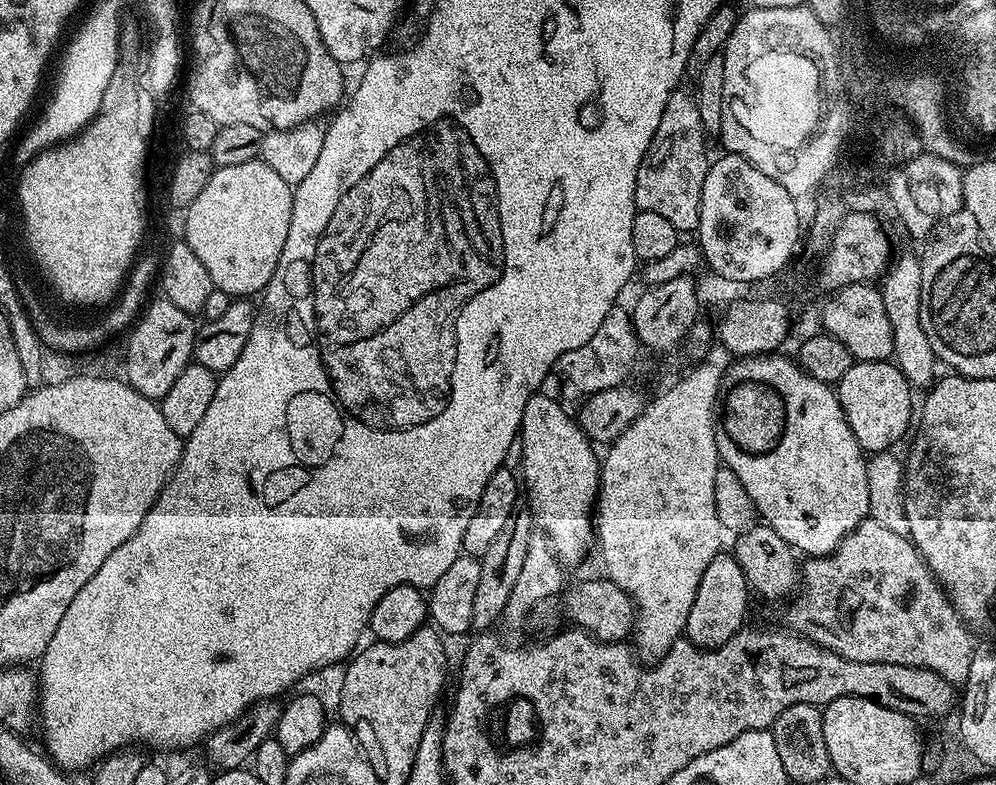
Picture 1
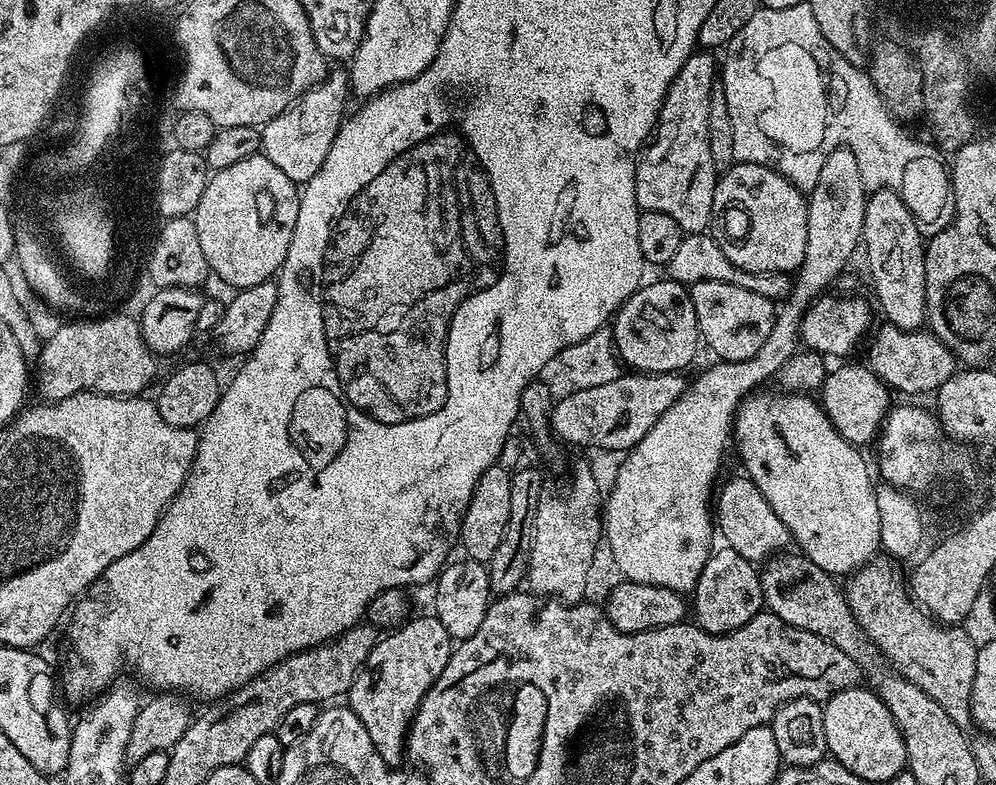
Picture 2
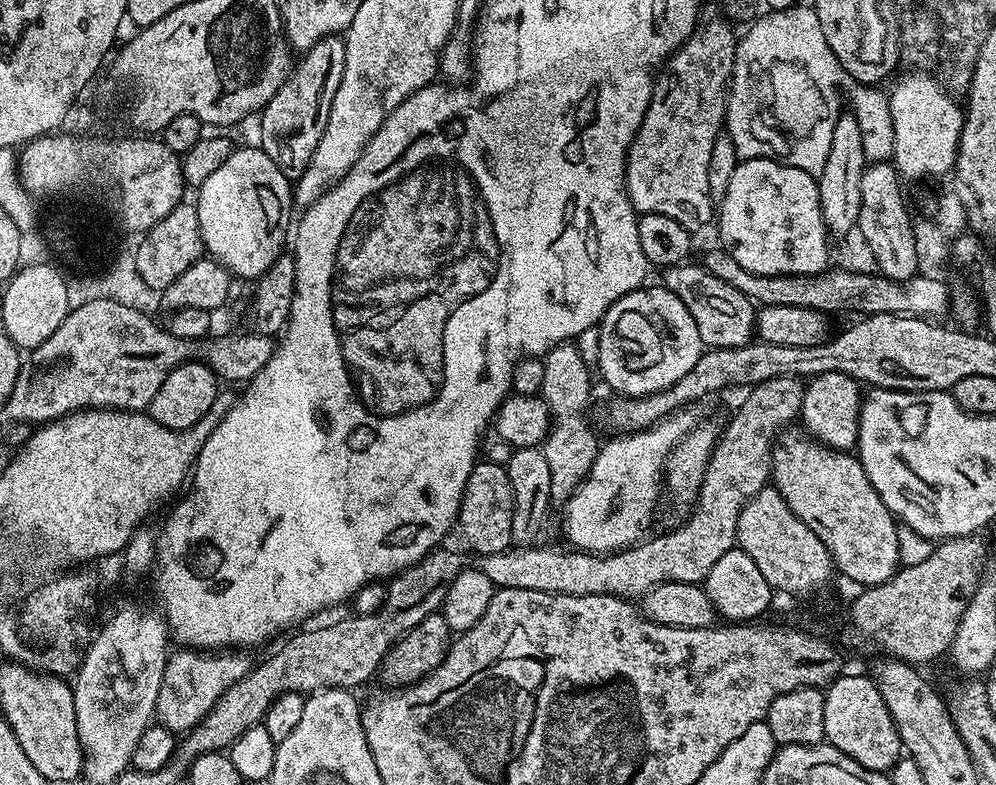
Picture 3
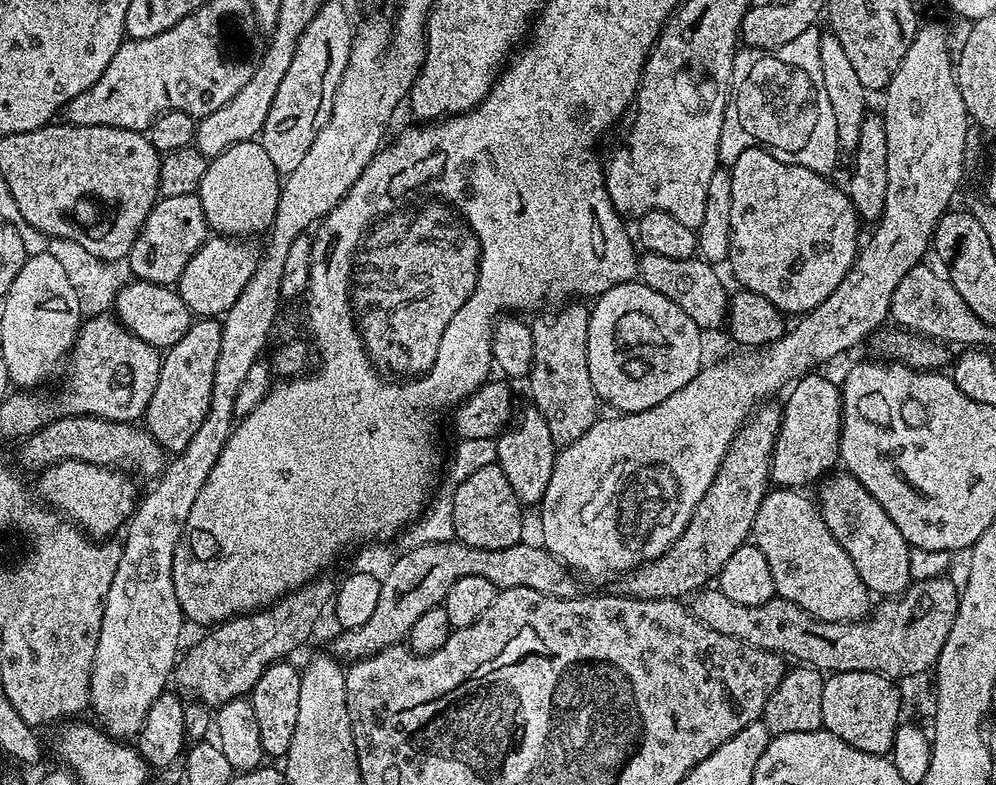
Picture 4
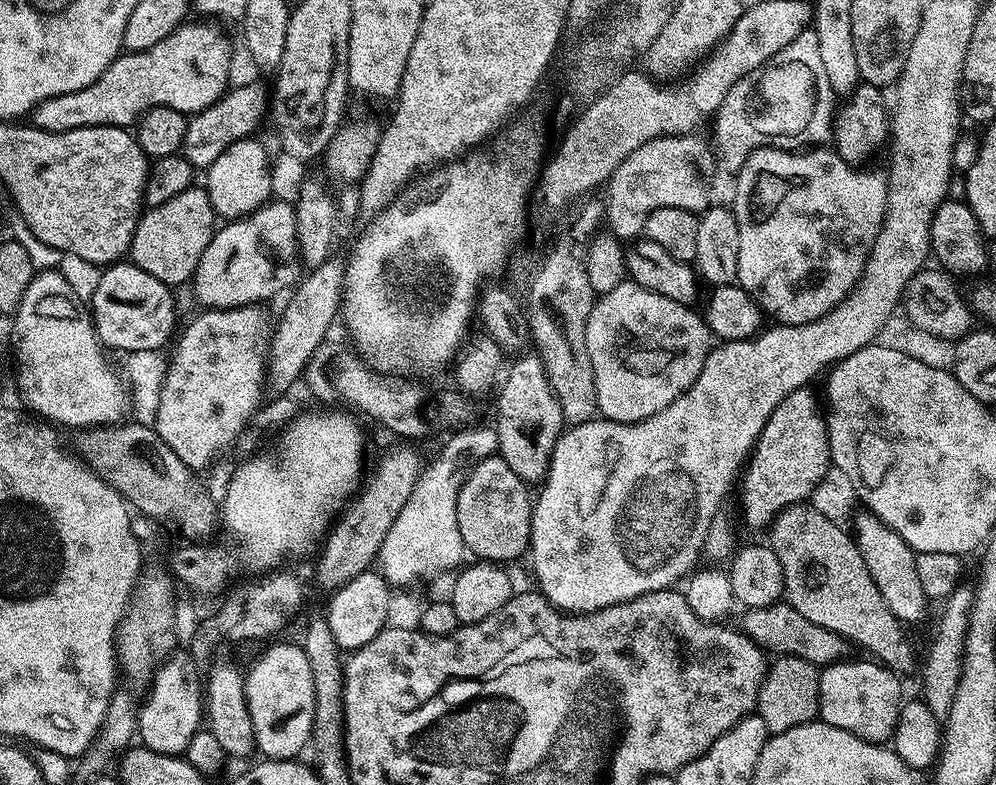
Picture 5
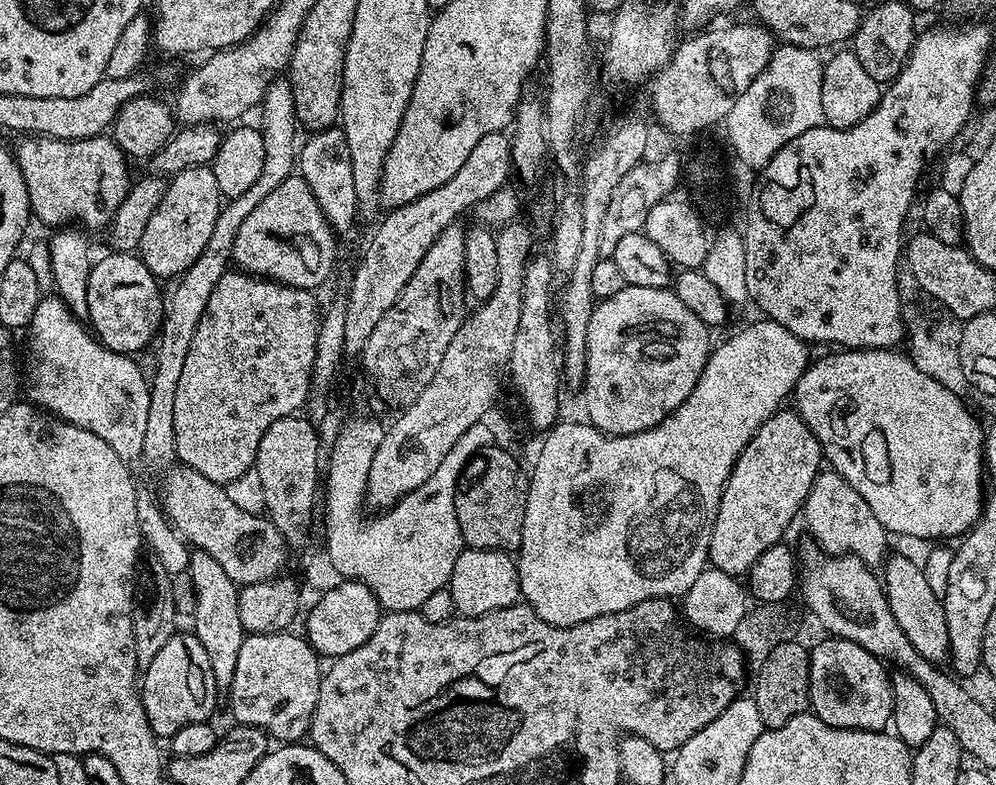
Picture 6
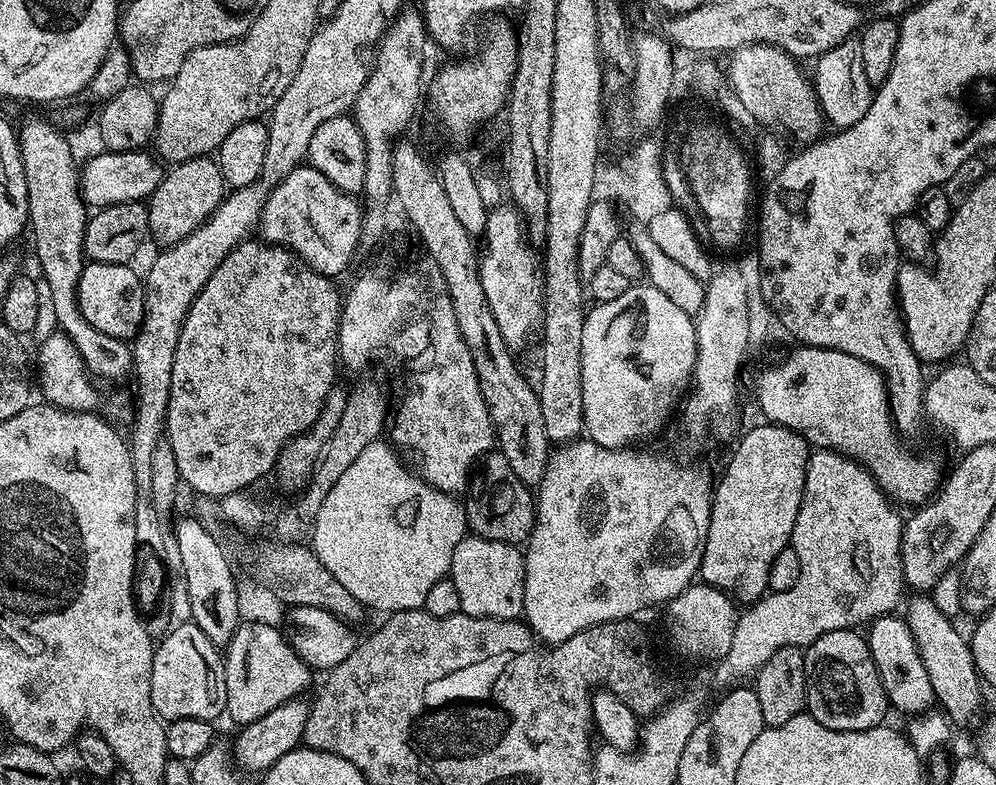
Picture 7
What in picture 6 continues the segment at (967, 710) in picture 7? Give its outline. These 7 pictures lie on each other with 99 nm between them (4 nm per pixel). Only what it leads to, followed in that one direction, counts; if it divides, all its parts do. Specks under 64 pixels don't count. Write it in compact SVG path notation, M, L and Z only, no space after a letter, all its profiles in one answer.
M889 555L882 565L882 585L888 599L890 612L922 657L935 665L943 665L949 659L946 614L941 597L930 590L926 574L919 563L907 560L904 556Z

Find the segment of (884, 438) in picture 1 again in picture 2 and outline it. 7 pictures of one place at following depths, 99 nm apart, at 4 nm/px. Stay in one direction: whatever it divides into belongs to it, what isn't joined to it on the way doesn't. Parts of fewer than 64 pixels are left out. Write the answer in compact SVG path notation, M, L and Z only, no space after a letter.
M844 362L841 368L836 368L827 373L824 378L824 385L821 386L818 393L819 403L822 405L825 414L830 418L832 425L838 430L838 434L842 438L846 438L846 442L857 446L865 446L877 439L880 435L880 427L884 425L884 420L888 417L890 409L893 407L893 393L887 384L884 384L882 378L878 378L878 374L874 374L867 363L848 364L852 362Z

